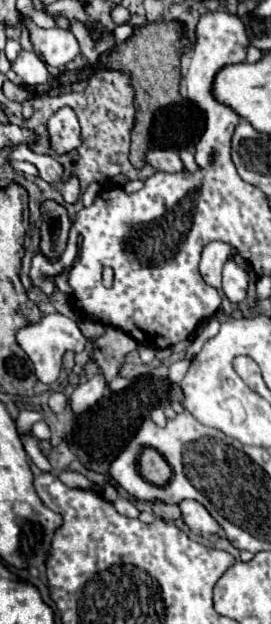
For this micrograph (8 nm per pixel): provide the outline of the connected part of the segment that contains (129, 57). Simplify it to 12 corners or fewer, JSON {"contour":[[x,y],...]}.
{"contour":[[180,23],[138,27],[100,57],[136,91],[130,163],[146,165],[152,113],[180,101]]}

